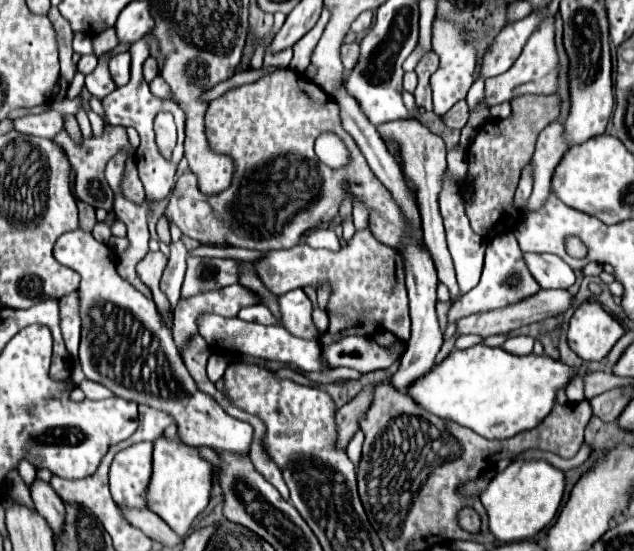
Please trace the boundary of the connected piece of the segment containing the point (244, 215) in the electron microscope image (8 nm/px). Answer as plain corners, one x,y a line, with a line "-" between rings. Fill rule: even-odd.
290,68
278,70
272,74
266,74
264,78
252,84
230,88
228,92
212,100
206,112
206,136
210,140
210,146
216,152
230,154
234,158
236,174
234,174
232,186
212,198
200,194
196,186
196,176
192,172
178,178
164,216
170,224
176,224
184,236
198,240
200,244
216,244
216,246
230,244
230,246
252,248
260,252
286,250
290,246
300,244
302,236
308,230
318,228
322,224
330,224
338,216
338,210
344,198
350,198
352,202
360,200
366,204
368,222
374,238
378,238
382,244
392,248
400,244
400,238
404,236
404,226
402,226
404,222
402,222
400,208
394,204
386,186
378,182
366,158
362,158
362,152
358,150
358,144
354,142
354,138
350,138
350,134
342,130
338,104
320,86
312,84
310,80
304,80
298,72
-
324,130
336,132
348,146
352,154
352,162
348,168
330,170
316,158
314,140

